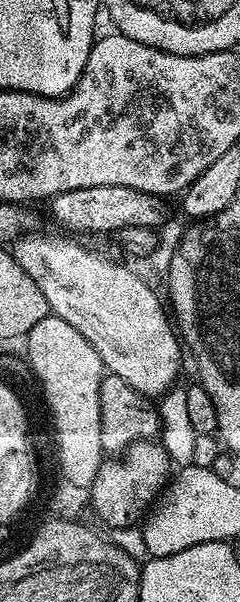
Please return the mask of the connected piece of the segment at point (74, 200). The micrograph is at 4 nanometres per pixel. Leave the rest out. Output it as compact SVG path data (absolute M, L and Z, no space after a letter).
M100 184L96 188L76 188L72 192L60 192L56 197L49 199L48 206L50 206L50 214L54 217L54 222L58 226L63 226L66 230L71 230L71 235L80 236L76 234L110 234L113 235L120 228L128 228L129 226L152 226L155 228L162 228L162 225L170 218L170 206L165 197L161 194L149 194L148 192L140 192L136 188L128 188L127 186L113 186L112 184Z

